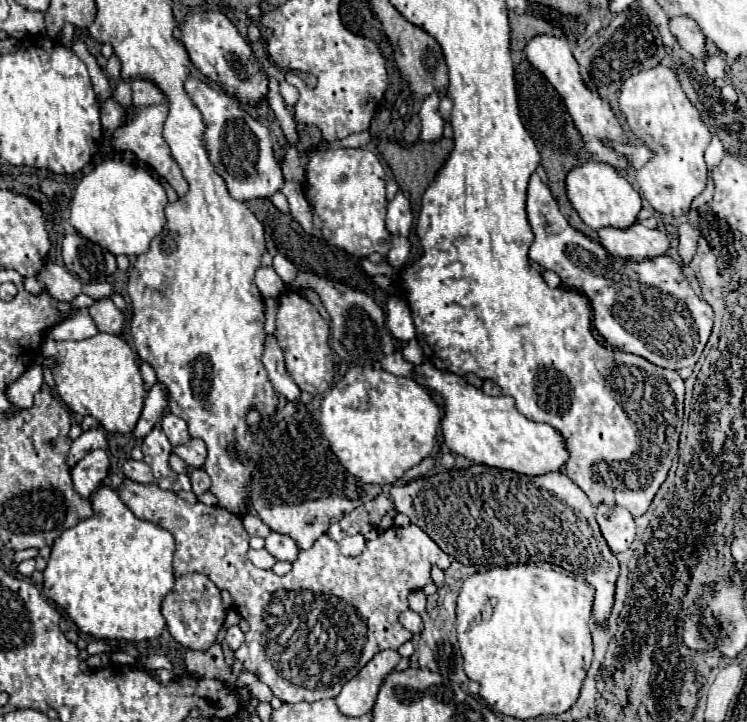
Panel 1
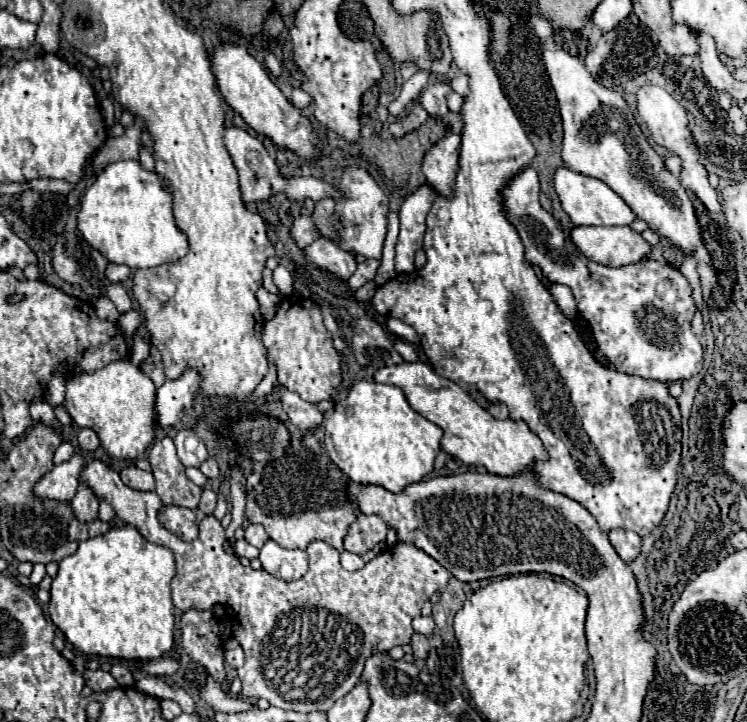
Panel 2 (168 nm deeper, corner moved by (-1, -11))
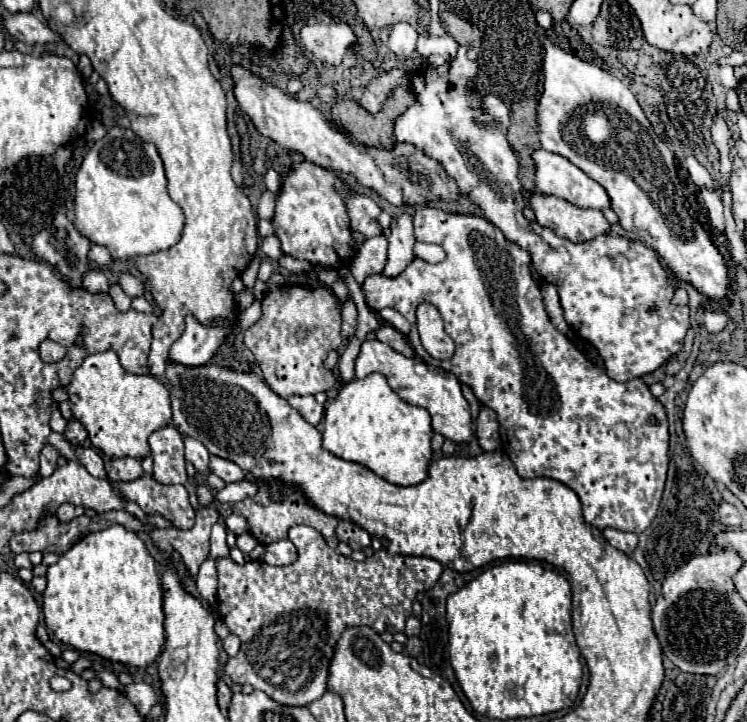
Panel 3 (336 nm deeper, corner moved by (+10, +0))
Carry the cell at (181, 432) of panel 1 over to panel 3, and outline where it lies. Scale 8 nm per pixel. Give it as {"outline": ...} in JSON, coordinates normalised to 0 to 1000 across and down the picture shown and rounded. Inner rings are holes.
{"outline":[[[248,605],[248,636],[258,641],[264,652],[272,655],[280,652],[280,625],[272,619],[269,611],[258,611],[256,605]]]}

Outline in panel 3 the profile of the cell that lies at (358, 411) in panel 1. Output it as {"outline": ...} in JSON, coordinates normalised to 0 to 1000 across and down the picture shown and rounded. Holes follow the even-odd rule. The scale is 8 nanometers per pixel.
{"outline":[[[510,517],[473,525],[467,533],[456,536],[451,553],[435,566],[432,594],[432,619],[440,627],[481,641],[521,669],[558,672],[572,661],[580,633],[577,578],[569,566],[534,553]]]}

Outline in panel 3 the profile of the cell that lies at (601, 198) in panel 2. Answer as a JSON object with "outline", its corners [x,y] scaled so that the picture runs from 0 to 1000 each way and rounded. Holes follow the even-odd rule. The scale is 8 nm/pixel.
{"outline":[[[719,206],[711,212],[711,220],[716,226],[716,256],[719,265],[730,267],[730,270],[743,270],[751,273],[772,287],[791,287],[791,289],[813,289],[818,284],[810,262],[794,251],[786,240],[780,240],[775,231],[770,231],[762,220],[756,220],[754,215],[730,209],[730,206]]]}

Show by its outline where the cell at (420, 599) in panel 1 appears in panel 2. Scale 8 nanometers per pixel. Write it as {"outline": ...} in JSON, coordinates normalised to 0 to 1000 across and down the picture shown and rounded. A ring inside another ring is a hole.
{"outline":[[[560,853],[557,859],[552,859],[552,867],[557,875],[568,878],[568,881],[576,881],[578,873],[581,873],[581,859],[576,853]]]}

